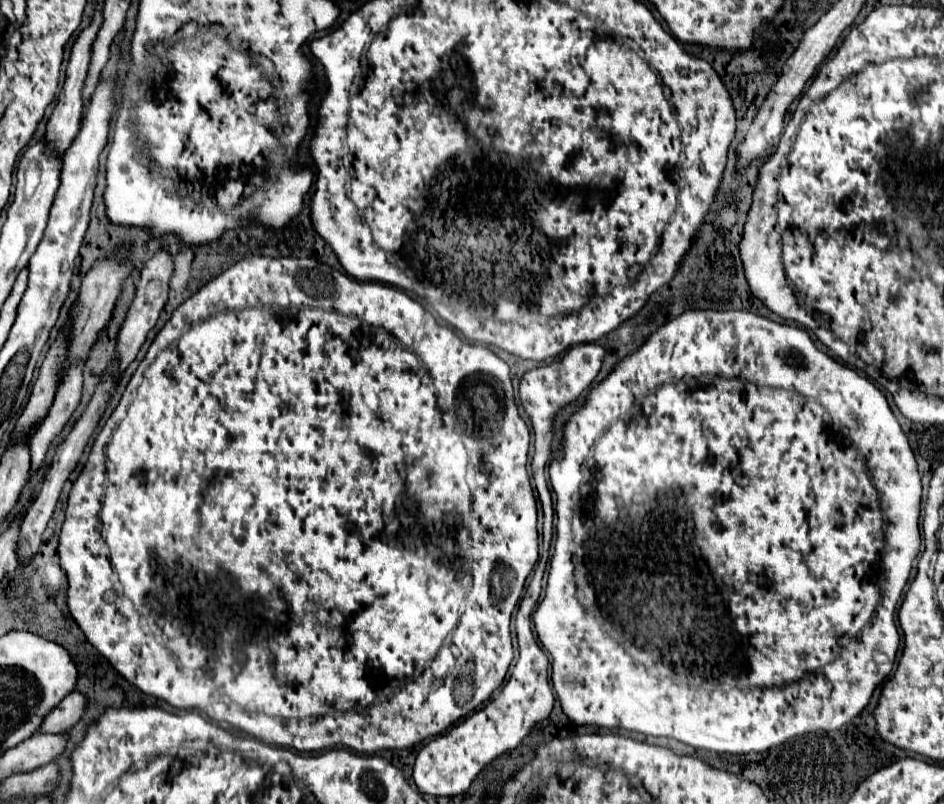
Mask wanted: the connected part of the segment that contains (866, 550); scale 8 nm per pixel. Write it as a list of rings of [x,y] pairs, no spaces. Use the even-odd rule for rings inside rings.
[[[687,310],[687,312],[683,312],[683,314],[681,314],[681,316],[675,316],[675,318],[673,318],[673,320],[667,320],[667,322],[665,322],[665,324],[663,324],[663,326],[659,326],[659,328],[657,328],[657,330],[655,330],[655,332],[653,332],[653,334],[649,334],[649,336],[647,336],[647,340],[645,340],[645,342],[643,342],[643,344],[641,344],[641,346],[639,346],[639,350],[635,350],[635,352],[633,352],[633,354],[629,354],[629,356],[625,356],[625,358],[623,358],[623,360],[619,360],[619,362],[617,362],[617,364],[615,364],[615,366],[613,366],[613,370],[611,370],[611,372],[609,372],[609,374],[607,374],[607,378],[605,378],[605,380],[603,380],[603,382],[599,382],[599,384],[595,384],[595,386],[593,386],[593,388],[591,388],[591,390],[589,390],[589,392],[587,392],[587,396],[585,396],[585,402],[583,402],[583,404],[581,404],[581,406],[579,406],[579,410],[575,410],[575,412],[573,412],[573,414],[571,414],[571,416],[569,416],[569,420],[567,420],[567,422],[565,422],[565,426],[563,426],[563,438],[561,438],[561,452],[563,452],[563,454],[561,454],[561,456],[557,456],[557,458],[553,458],[553,460],[551,460],[551,464],[549,464],[549,478],[551,478],[551,486],[553,486],[553,492],[555,492],[555,496],[557,496],[557,506],[555,506],[555,510],[557,510],[557,540],[555,540],[555,554],[553,554],[553,558],[551,558],[551,568],[549,568],[549,576],[547,576],[547,588],[545,588],[545,598],[543,598],[543,600],[541,600],[541,604],[539,604],[539,606],[537,606],[537,610],[535,610],[535,614],[533,614],[533,622],[535,622],[535,630],[537,630],[537,636],[539,636],[539,640],[541,640],[541,644],[543,644],[543,646],[545,646],[545,650],[547,650],[547,652],[549,652],[549,656],[551,656],[551,682],[553,682],[553,688],[555,688],[555,692],[557,692],[557,696],[559,696],[559,700],[561,700],[561,708],[563,708],[563,712],[565,712],[565,714],[567,714],[567,716],[569,716],[569,718],[571,718],[571,720],[573,720],[573,722],[575,722],[575,724],[591,724],[591,726],[603,726],[603,728],[625,728],[625,730],[633,730],[633,732],[641,732],[641,734],[645,734],[645,736],[667,736],[667,738],[675,738],[675,740],[679,740],[679,742],[683,742],[683,744],[689,744],[689,746],[693,746],[693,748],[701,748],[701,750],[711,750],[711,752],[719,752],[719,754],[747,754],[747,752],[763,752],[763,750],[769,750],[769,748],[771,748],[771,746],[779,746],[779,744],[783,744],[783,742],[787,742],[787,740],[789,740],[789,738],[795,738],[795,736],[803,736],[803,734],[811,734],[811,732],[817,732],[817,730],[823,730],[823,732],[831,732],[831,730],[839,730],[839,728],[841,728],[841,726],[845,726],[845,724],[849,724],[849,722],[851,722],[851,720],[853,720],[853,718],[855,718],[855,716],[859,716],[859,714],[861,714],[861,710],[863,710],[863,708],[865,708],[865,706],[867,706],[867,704],[869,704],[869,700],[871,700],[871,696],[873,696],[873,692],[875,692],[875,690],[877,690],[877,686],[879,686],[879,684],[881,684],[881,682],[883,682],[883,680],[885,680],[885,678],[887,678],[887,676],[889,676],[889,674],[891,674],[891,670],[893,670],[893,664],[895,664],[895,656],[897,656],[897,648],[899,648],[899,632],[897,632],[897,626],[895,626],[895,620],[893,620],[893,618],[895,618],[895,606],[897,606],[897,603],[898,603],[898,600],[899,600],[899,596],[901,596],[901,595],[902,595],[902,591],[903,591],[903,589],[904,589],[904,587],[905,587],[905,582],[907,582],[907,581],[908,581],[908,580],[909,580],[909,578],[910,578],[910,575],[911,575],[911,572],[912,572],[912,568],[913,568],[913,567],[914,567],[914,566],[913,566],[913,565],[914,565],[914,562],[915,562],[915,561],[913,561],[913,560],[915,560],[915,558],[916,558],[916,557],[917,557],[917,556],[918,556],[918,554],[919,554],[919,552],[920,552],[920,547],[921,547],[921,535],[920,535],[920,529],[919,529],[919,521],[920,521],[920,520],[919,520],[919,519],[920,519],[920,503],[921,503],[921,474],[919,474],[919,470],[917,470],[917,462],[915,462],[915,456],[913,456],[913,450],[911,450],[911,446],[909,446],[909,440],[907,440],[907,436],[905,436],[905,432],[903,432],[903,430],[901,430],[901,426],[899,426],[899,422],[897,422],[897,418],[895,418],[895,414],[893,414],[893,412],[891,412],[891,408],[889,408],[889,404],[887,404],[887,398],[885,398],[885,394],[883,394],[883,392],[881,392],[881,390],[879,390],[879,388],[877,388],[877,386],[875,386],[875,384],[874,384],[874,383],[873,383],[873,382],[872,382],[872,381],[871,381],[871,380],[870,380],[870,379],[868,379],[868,378],[867,378],[867,377],[865,377],[865,376],[864,376],[864,375],[862,375],[862,374],[857,374],[857,372],[855,372],[855,370],[853,370],[853,368],[847,368],[847,366],[843,366],[843,364],[839,364],[839,362],[835,362],[835,360],[833,360],[833,358],[831,358],[831,356],[829,356],[829,354],[825,354],[825,352],[823,352],[823,350],[819,350],[819,348],[817,348],[817,346],[815,346],[815,342],[813,342],[813,340],[811,340],[811,336],[809,336],[809,334],[807,334],[807,332],[805,332],[805,330],[803,330],[803,328],[797,328],[797,326],[789,326],[789,324],[779,324],[779,322],[773,322],[773,320],[769,320],[769,318],[763,318],[763,316],[757,316],[757,314],[753,314],[753,312],[747,312],[747,310]],[[687,374],[695,374],[695,376],[699,376],[699,374],[703,374],[703,378],[683,378],[683,376],[687,376]],[[641,398],[643,398],[643,400],[647,400],[647,404],[651,404],[651,414],[645,414],[645,424],[641,424],[641,422],[639,422],[639,414],[637,414],[637,416],[631,416],[631,412],[633,412],[633,410],[637,410],[637,408],[633,408],[633,404],[639,404],[639,402],[637,402],[637,400],[641,400]],[[573,498],[579,498],[579,506],[575,506],[575,516],[573,516],[573,518],[571,518],[571,514],[573,514]],[[617,558],[633,558],[633,568],[631,568],[631,572],[633,572],[633,574],[631,574],[631,596],[629,596],[629,580],[621,580],[621,572],[617,572]],[[637,596],[647,596],[647,608],[645,608],[645,604],[641,604],[641,602],[643,602],[643,600],[639,600],[639,598],[637,598]],[[631,608],[633,608],[633,614],[637,614],[637,628],[635,628],[635,630],[639,630],[639,632],[633,632],[633,630],[631,630]]]

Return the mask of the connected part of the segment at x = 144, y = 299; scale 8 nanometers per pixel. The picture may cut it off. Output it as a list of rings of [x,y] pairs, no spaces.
[[[161,248],[145,262],[145,266],[141,270],[141,276],[139,276],[139,282],[137,282],[137,296],[135,296],[129,312],[127,312],[127,318],[123,322],[121,332],[119,332],[119,342],[117,342],[117,352],[115,354],[121,358],[119,366],[123,370],[135,358],[137,350],[145,342],[147,332],[155,326],[155,322],[159,318],[159,312],[163,310],[163,306],[169,298],[169,280],[171,280],[171,276],[173,276],[173,254],[167,248]]]

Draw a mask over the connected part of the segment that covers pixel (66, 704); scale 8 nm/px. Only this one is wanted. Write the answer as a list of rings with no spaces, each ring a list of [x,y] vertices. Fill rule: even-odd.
[[[71,692],[43,718],[37,732],[39,734],[61,734],[61,732],[65,732],[69,726],[73,726],[81,718],[83,706],[85,706],[85,696],[79,692]]]

